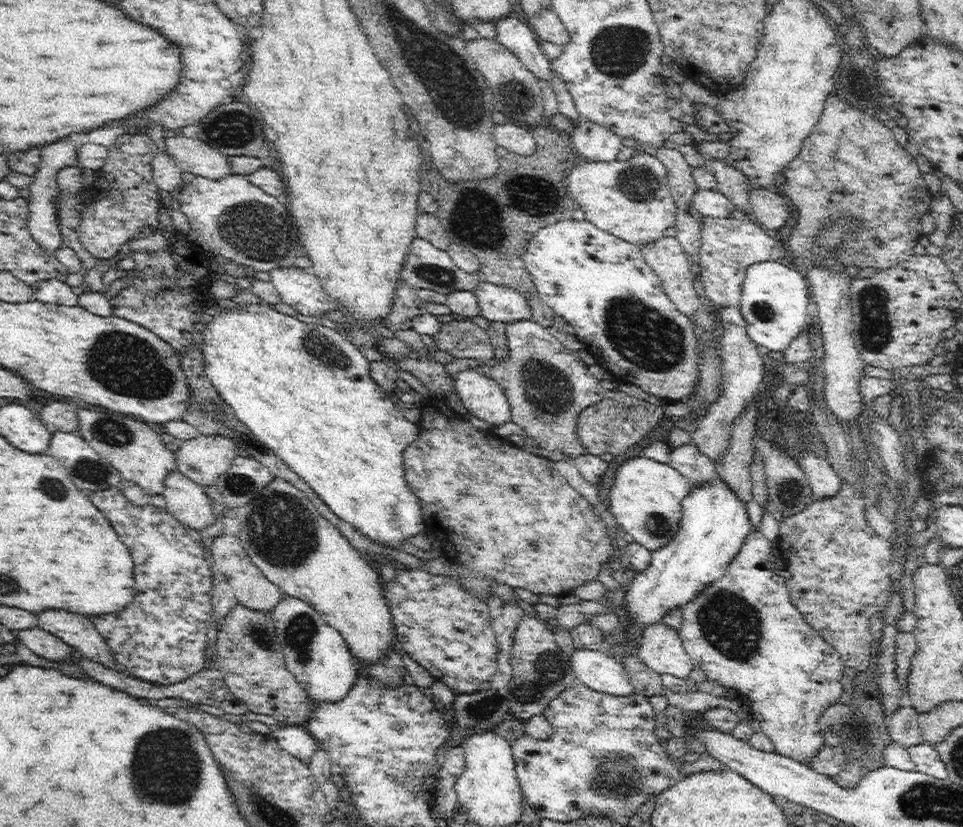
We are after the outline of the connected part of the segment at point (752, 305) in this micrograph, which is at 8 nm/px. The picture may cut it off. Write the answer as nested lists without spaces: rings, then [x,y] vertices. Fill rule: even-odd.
[[[766,260],[751,264],[746,270],[742,282],[742,294],[739,300],[740,316],[744,319],[744,328],[746,334],[756,344],[763,346],[768,350],[780,352],[787,349],[791,342],[800,336],[809,324],[808,295],[810,289],[802,268],[796,268],[795,265],[788,266],[782,260]]]

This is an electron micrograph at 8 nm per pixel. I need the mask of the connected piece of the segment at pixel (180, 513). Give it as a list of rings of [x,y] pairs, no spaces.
[[[175,470],[168,476],[162,494],[167,512],[186,528],[201,532],[221,520],[206,489],[181,472]]]

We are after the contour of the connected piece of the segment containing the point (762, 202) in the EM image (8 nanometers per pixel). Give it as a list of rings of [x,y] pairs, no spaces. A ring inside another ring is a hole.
[[[750,189],[749,201],[754,217],[766,231],[782,234],[778,230],[786,230],[790,212],[782,194],[773,193],[768,189]],[[774,230],[774,232],[772,232]]]

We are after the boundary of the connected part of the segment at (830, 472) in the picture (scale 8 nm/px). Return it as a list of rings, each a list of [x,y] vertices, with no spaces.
[[[805,452],[800,466],[816,501],[827,501],[840,494],[843,488],[840,478],[822,457],[816,453]]]

